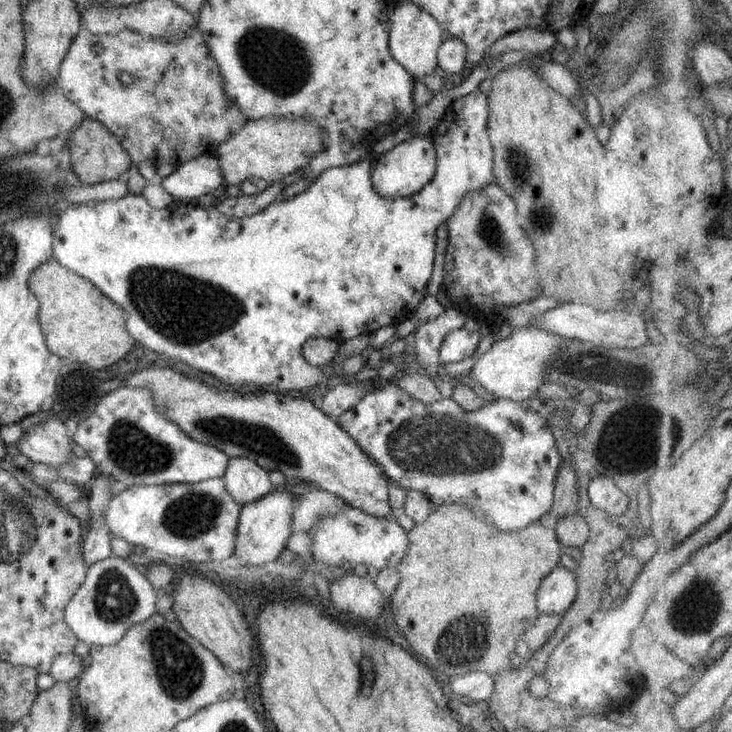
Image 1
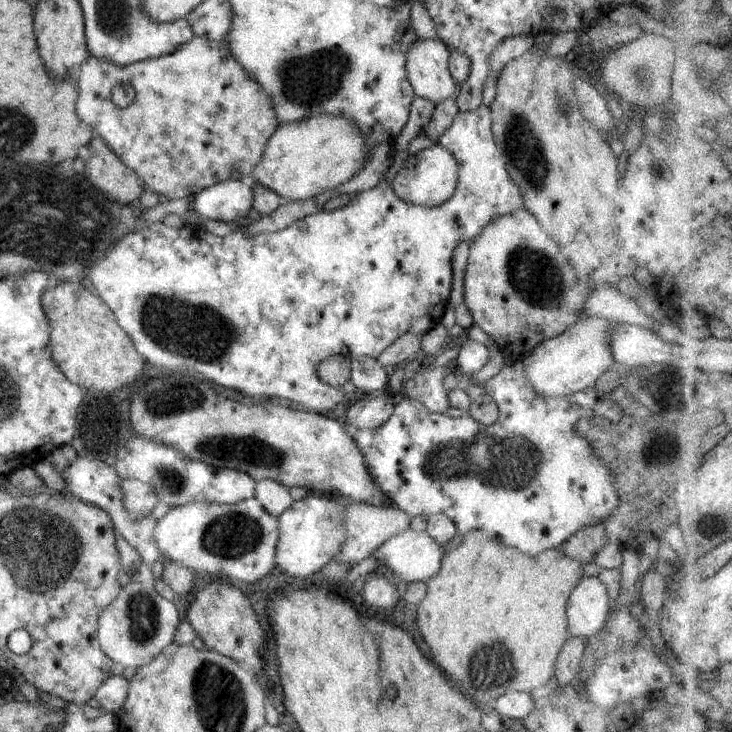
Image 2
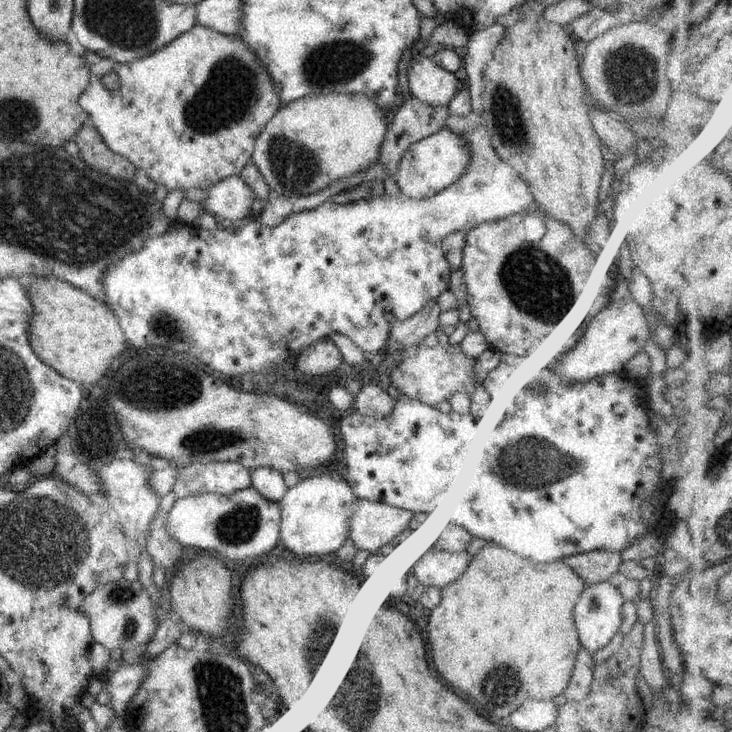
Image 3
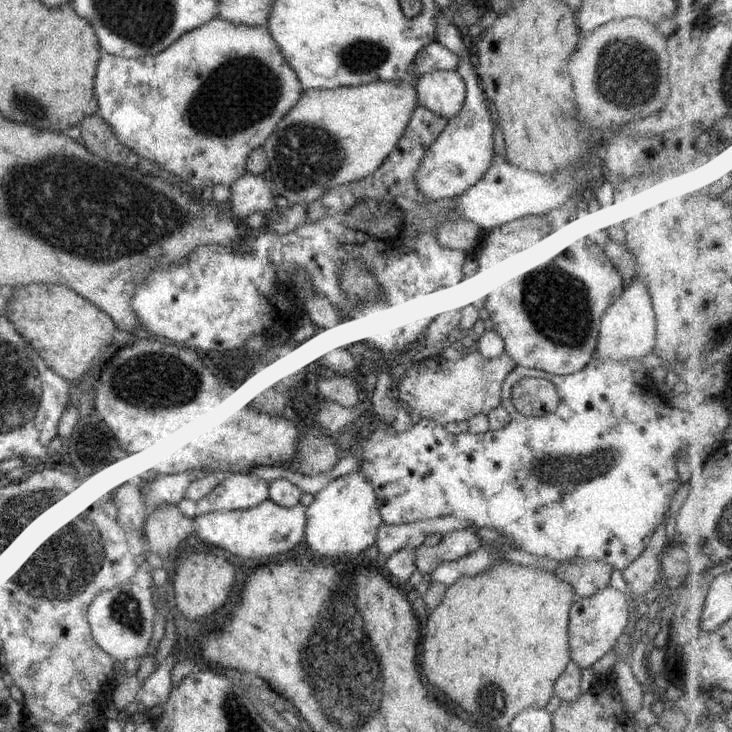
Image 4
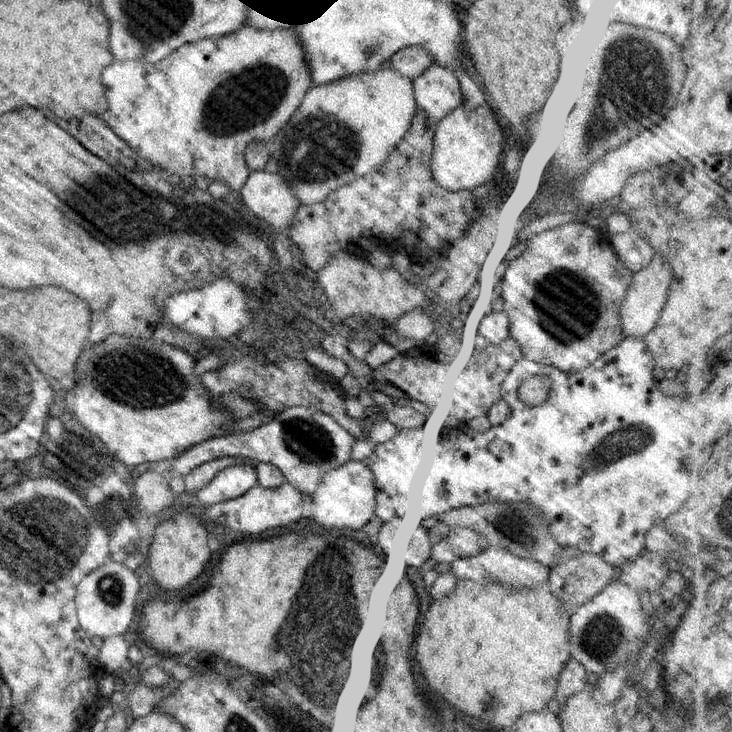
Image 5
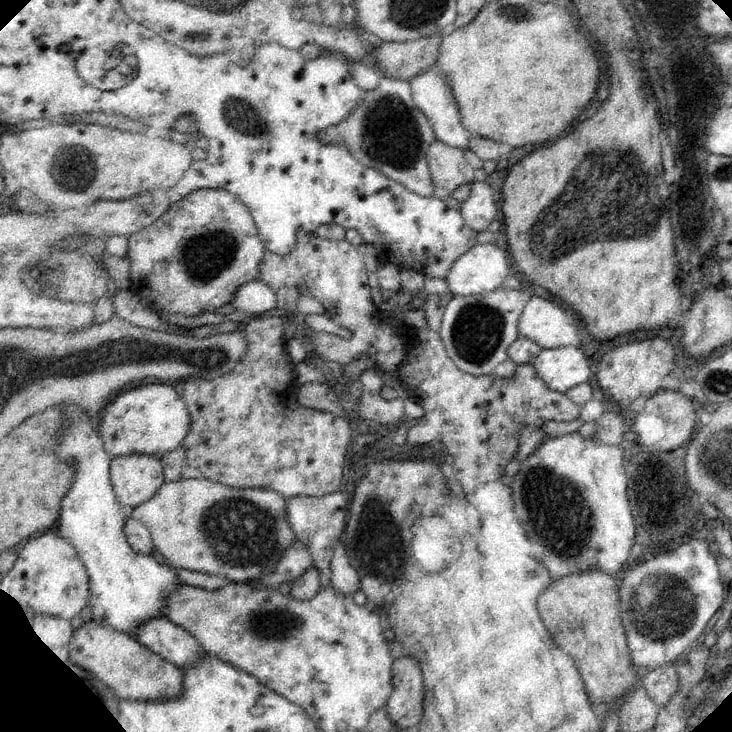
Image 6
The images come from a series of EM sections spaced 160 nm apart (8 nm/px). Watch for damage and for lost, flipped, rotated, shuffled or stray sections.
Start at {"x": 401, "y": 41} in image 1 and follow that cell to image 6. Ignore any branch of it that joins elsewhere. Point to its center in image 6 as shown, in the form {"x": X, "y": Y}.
{"x": 137, "y": 478}

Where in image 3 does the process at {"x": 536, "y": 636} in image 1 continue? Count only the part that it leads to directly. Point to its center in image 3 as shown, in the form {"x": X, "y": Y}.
{"x": 579, "y": 686}

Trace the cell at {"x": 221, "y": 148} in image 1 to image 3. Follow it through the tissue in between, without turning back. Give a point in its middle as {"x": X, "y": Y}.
{"x": 307, "y": 144}

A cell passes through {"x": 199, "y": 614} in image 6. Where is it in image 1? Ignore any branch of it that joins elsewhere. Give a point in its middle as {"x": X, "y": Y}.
{"x": 177, "y": 107}

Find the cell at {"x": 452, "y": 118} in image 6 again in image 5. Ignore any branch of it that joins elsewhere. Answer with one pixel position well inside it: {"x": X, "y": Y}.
{"x": 492, "y": 566}

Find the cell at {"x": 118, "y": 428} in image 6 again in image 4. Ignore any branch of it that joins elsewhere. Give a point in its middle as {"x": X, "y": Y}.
{"x": 462, "y": 152}

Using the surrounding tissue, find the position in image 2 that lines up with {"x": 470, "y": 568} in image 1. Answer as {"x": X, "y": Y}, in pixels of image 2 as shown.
{"x": 498, "y": 584}

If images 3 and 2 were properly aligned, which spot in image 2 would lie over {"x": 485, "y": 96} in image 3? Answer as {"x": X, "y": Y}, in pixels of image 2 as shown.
{"x": 492, "y": 101}

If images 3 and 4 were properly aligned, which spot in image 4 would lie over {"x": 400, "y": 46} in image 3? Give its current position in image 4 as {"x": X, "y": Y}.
{"x": 406, "y": 49}

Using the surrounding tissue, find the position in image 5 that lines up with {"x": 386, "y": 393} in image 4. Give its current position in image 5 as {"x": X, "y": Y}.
{"x": 376, "y": 384}

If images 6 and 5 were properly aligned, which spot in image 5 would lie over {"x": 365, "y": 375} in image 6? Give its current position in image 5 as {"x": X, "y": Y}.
{"x": 360, "y": 335}

